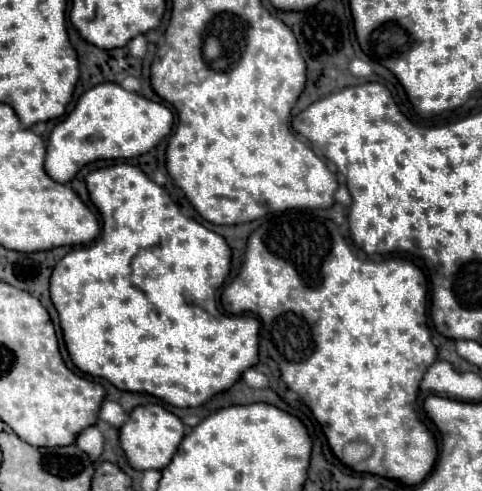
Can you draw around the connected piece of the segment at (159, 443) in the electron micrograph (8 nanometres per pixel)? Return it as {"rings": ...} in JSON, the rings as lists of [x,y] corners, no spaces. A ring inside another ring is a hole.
{"rings":[[[145,404],[145,406],[137,406],[129,412],[127,422],[119,428],[119,444],[121,444],[121,450],[131,468],[163,470],[171,462],[171,458],[183,438],[183,432],[185,432],[185,426],[175,414],[167,412],[159,404]]]}

